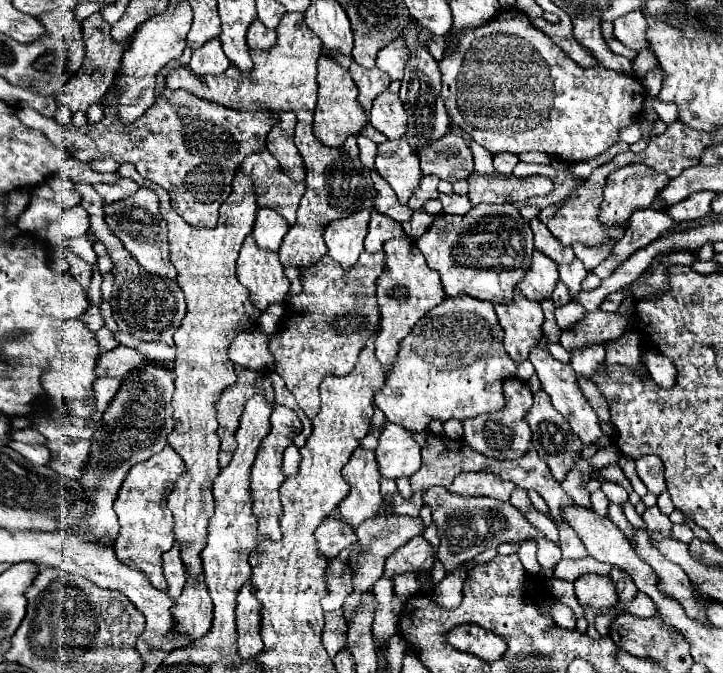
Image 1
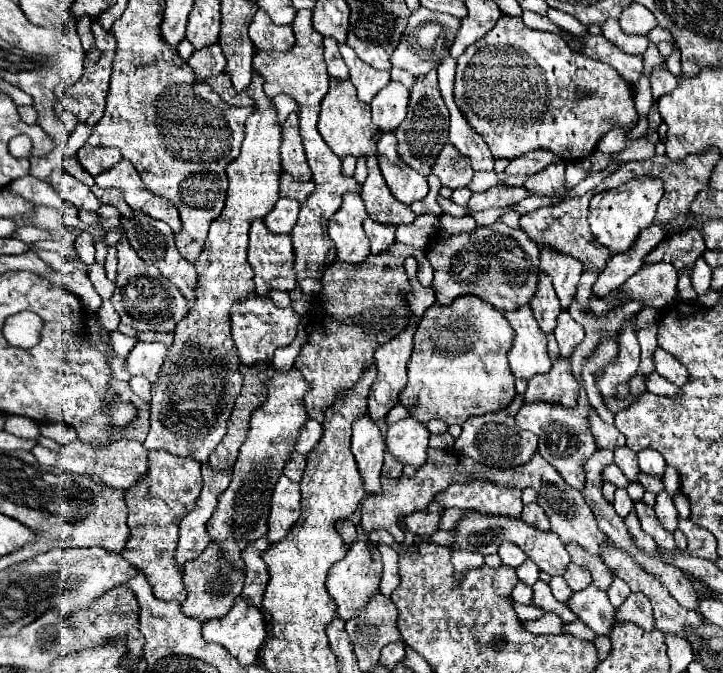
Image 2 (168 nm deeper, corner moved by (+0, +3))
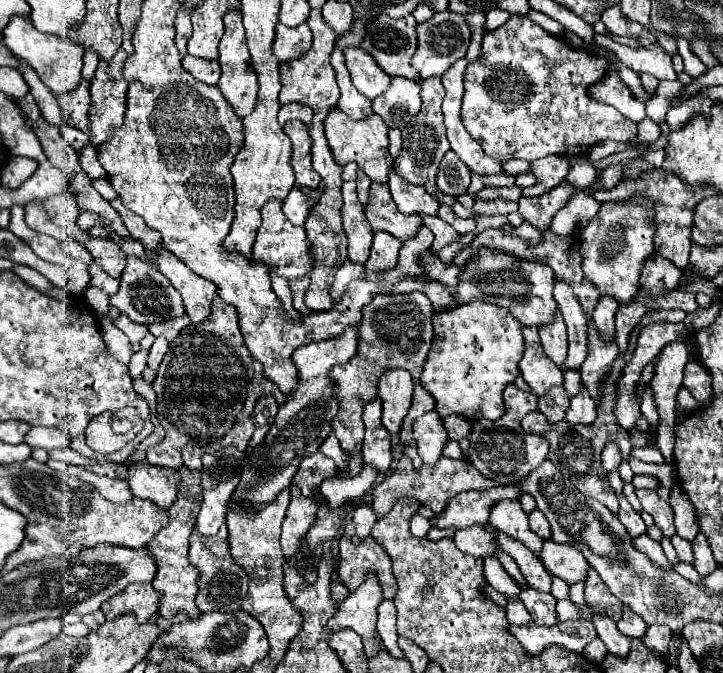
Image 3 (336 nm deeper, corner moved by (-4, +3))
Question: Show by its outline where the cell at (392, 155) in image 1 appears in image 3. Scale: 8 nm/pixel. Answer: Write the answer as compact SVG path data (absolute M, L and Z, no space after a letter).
M391 170L389 188L399 212L403 214L437 214L439 210L439 202L423 190L423 186L407 184L407 180L397 176L395 170Z

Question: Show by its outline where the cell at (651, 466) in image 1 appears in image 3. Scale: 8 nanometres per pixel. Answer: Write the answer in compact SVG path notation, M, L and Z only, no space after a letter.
M645 446L645 448L633 448L633 452L631 452L631 454L633 454L633 456L637 458L637 460L641 460L641 462L653 462L653 464L663 464L663 462L665 462L657 446Z

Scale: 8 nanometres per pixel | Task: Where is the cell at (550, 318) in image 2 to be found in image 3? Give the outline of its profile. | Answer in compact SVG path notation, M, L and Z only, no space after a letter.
M557 310L555 316L557 316L555 322L551 322L551 324L543 324L543 328L539 328L539 336L541 336L541 344L543 344L545 354L547 354L555 364L561 366L563 360L567 358L567 328L565 328L565 324L563 324L563 316L559 314L559 310Z

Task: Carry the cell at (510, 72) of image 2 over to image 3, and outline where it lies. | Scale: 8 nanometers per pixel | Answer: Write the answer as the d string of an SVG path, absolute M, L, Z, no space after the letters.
M511 16L507 24L485 32L481 44L481 58L471 62L465 70L465 96L461 120L467 132L481 144L483 152L499 162L511 158L537 160L549 154L571 158L603 140L629 142L637 134L637 122L625 118L619 110L587 98L587 88L597 84L607 70L607 62L585 50L571 48L559 36L547 34L527 16Z

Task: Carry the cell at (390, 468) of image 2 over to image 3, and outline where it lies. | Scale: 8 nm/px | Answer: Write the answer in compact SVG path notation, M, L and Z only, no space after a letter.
M411 292L411 294L403 294L403 296L375 294L371 304L363 306L363 318L359 322L357 354L349 362L337 364L329 372L329 376L335 384L337 398L339 398L339 412L335 416L335 420L331 420L331 428L333 428L335 436L339 438L341 448L345 452L351 452L351 448L361 450L361 440L363 440L361 414L363 414L365 404L369 404L375 398L377 380L381 378L383 368L387 368L387 366L407 368L415 380L413 408L407 412L405 420L401 424L401 434L399 434L403 448L415 444L413 432L411 432L413 420L435 408L435 400L419 384L421 368L425 364L429 346L431 346L431 338L433 338L431 318L433 318L433 306L431 306L431 300L423 292Z

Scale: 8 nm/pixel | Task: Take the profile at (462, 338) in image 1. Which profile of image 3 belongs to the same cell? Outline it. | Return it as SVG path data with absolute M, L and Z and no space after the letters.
M473 300L461 304L459 308L449 308L449 312L435 312L433 314L433 342L427 356L427 362L421 372L421 386L435 398L437 414L441 418L449 414L463 416L467 420L497 420L503 416L503 390L507 384L515 382L519 376L517 364L523 356L523 334L521 324L513 318L505 308L495 304L487 304L483 300Z

